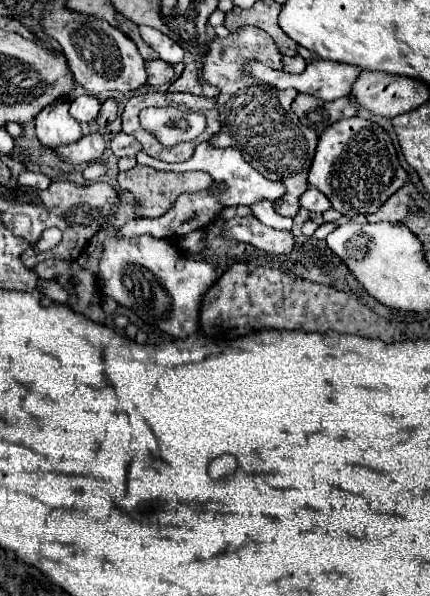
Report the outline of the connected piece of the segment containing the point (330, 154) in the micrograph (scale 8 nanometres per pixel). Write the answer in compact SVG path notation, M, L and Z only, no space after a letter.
M360 116L342 118L320 134L314 162L308 172L310 186L326 194L334 210L352 218L376 212L396 190L406 184L406 180L408 174L398 162L388 132L376 122Z

